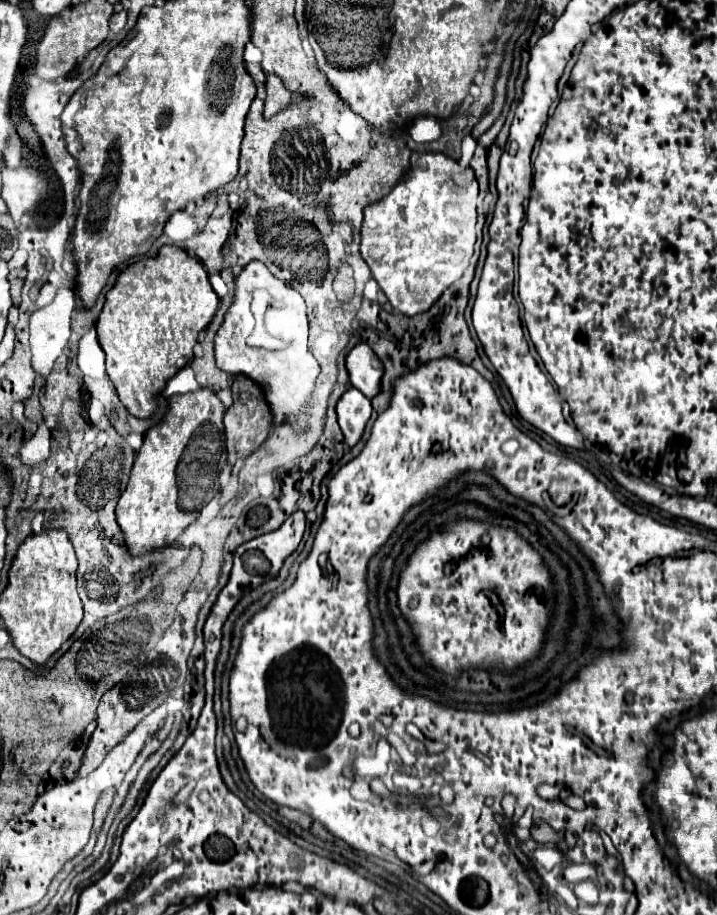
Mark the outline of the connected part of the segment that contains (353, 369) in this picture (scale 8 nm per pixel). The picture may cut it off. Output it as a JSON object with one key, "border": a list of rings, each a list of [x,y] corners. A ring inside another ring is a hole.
{"border":[[[357,344],[347,356],[347,370],[351,384],[367,398],[379,394],[379,380],[383,378],[383,366],[367,344]]]}

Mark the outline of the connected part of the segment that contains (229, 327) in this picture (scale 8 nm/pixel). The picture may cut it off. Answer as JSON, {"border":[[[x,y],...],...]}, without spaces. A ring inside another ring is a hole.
{"border":[[[263,262],[247,264],[235,284],[233,304],[215,336],[217,366],[231,376],[243,374],[257,382],[273,418],[289,424],[297,434],[305,434],[309,430],[315,380],[321,372],[319,362],[307,348],[305,300],[283,280],[277,280]]]}

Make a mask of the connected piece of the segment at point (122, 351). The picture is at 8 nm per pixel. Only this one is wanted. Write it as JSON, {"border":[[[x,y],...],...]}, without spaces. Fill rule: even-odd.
{"border":[[[165,245],[155,258],[141,260],[121,272],[115,286],[107,292],[105,306],[97,320],[97,334],[99,344],[107,354],[107,374],[129,414],[135,418],[151,418],[155,414],[157,396],[167,380],[191,362],[197,336],[211,324],[217,306],[219,298],[209,284],[203,264],[176,246]]]}

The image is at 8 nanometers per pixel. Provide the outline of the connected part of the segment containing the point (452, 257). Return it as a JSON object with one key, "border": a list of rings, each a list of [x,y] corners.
{"border":[[[413,154],[405,182],[397,184],[383,200],[365,208],[361,256],[395,310],[405,316],[427,312],[439,300],[443,290],[461,278],[473,256],[477,194],[479,186],[471,168],[461,168],[457,160],[447,158],[445,154]]]}

